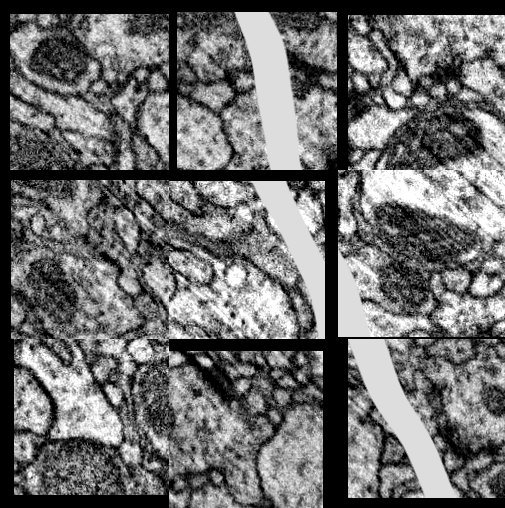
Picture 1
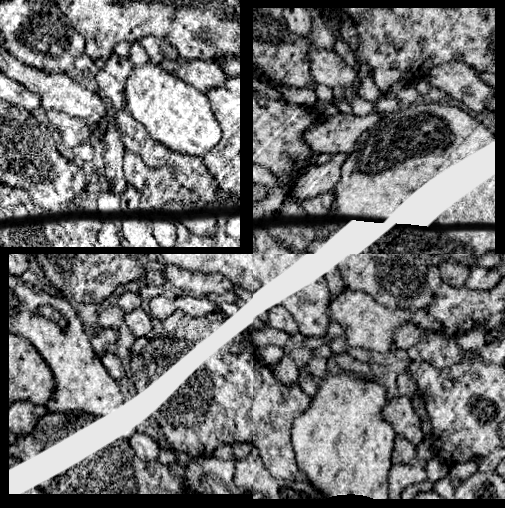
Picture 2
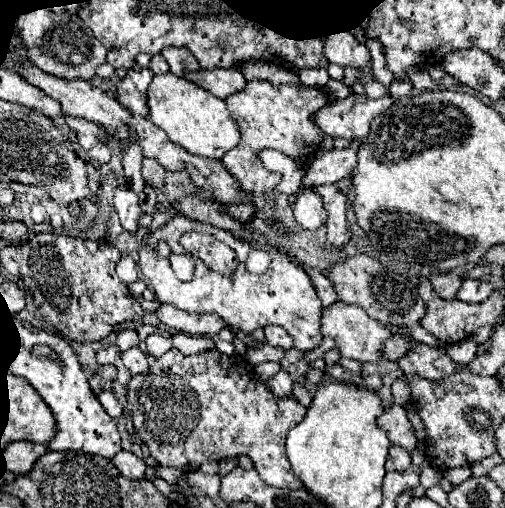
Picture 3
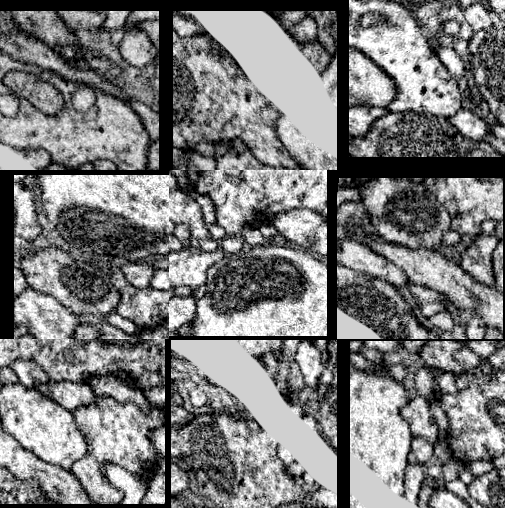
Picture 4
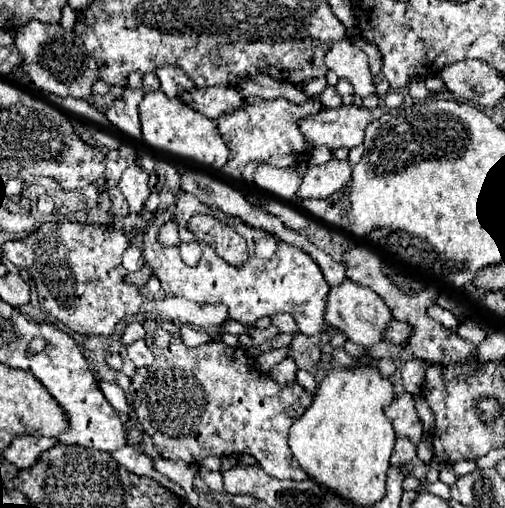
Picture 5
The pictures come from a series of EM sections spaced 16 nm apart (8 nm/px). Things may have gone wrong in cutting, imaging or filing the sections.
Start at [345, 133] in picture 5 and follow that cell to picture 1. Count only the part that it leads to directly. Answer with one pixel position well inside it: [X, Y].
[372, 130]

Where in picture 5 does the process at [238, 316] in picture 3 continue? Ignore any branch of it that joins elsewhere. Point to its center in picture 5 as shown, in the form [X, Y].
[290, 281]

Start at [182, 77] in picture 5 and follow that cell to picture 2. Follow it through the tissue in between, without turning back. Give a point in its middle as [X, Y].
[158, 48]

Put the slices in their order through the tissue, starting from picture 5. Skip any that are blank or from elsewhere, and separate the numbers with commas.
5, 4, 3, 2, 1

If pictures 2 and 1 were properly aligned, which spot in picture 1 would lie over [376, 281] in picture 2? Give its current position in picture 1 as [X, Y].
[383, 289]

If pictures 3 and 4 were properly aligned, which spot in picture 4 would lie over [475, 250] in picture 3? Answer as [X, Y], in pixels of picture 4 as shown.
[164, 242]

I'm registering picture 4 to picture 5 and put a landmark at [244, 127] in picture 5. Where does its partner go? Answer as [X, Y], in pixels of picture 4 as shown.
[98, 425]

